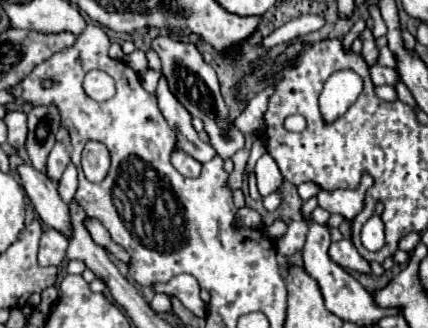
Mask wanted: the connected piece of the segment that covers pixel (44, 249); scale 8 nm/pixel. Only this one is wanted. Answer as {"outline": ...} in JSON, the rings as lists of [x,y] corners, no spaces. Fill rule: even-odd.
{"outline":[[[46,230],[40,240],[38,262],[40,266],[60,266],[68,248],[68,238],[56,230]]]}

